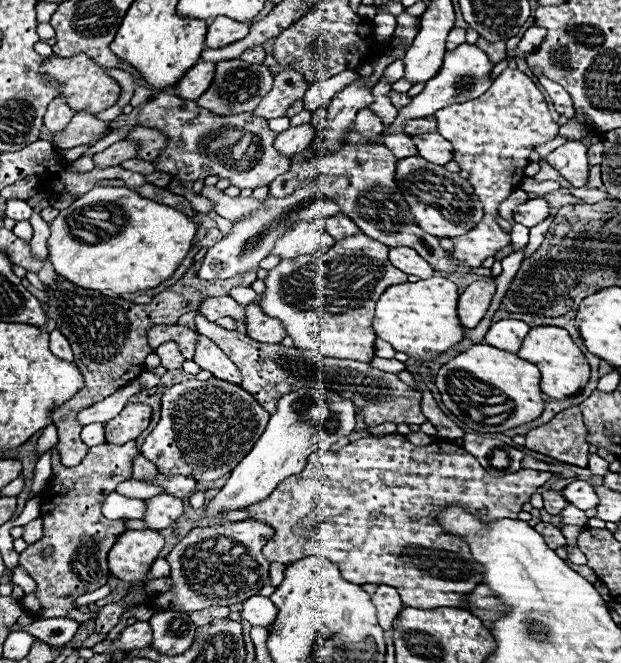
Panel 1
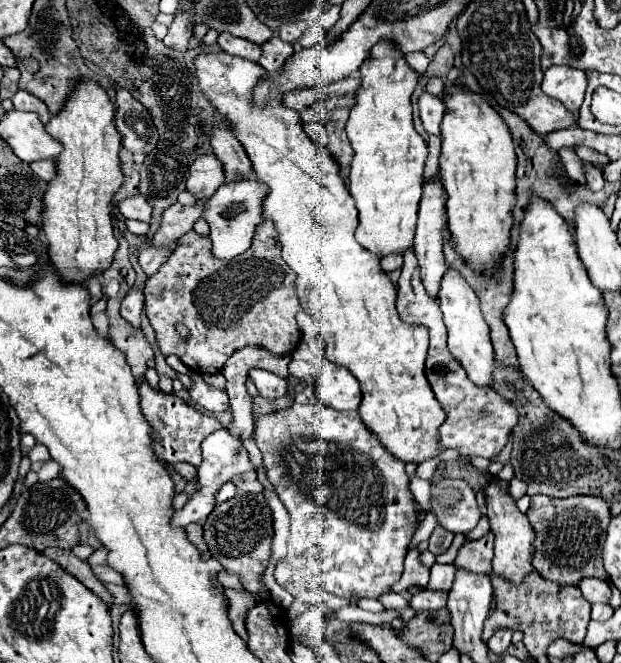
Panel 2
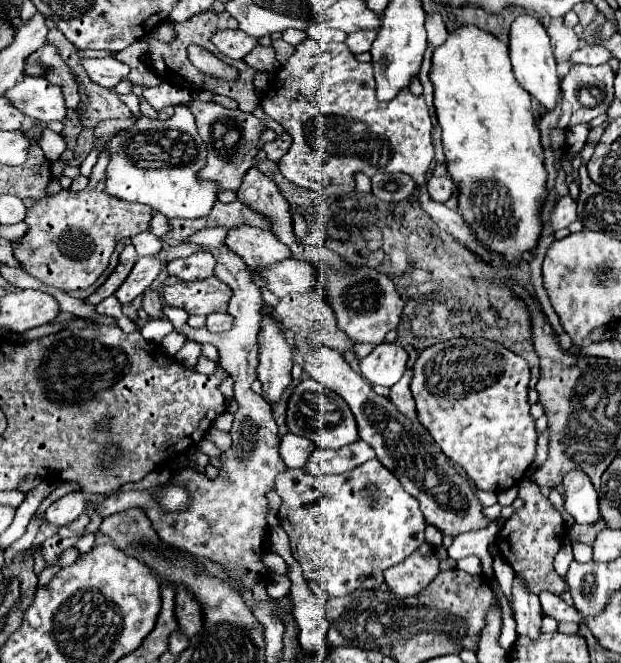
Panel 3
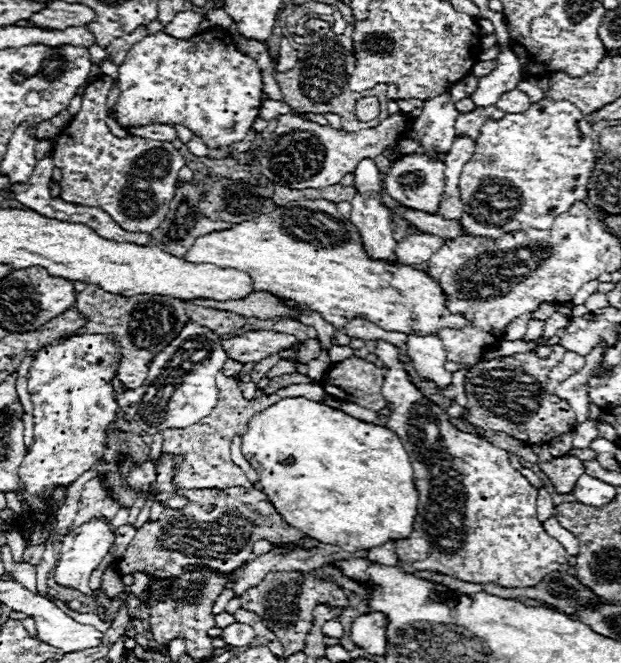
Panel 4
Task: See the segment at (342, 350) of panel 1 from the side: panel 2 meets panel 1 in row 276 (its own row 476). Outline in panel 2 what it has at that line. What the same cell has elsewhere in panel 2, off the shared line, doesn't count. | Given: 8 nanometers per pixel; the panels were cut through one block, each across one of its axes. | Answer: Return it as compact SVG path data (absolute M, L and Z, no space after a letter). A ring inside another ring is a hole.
M294 402L288 408L260 416L254 428L254 442L264 456L266 476L276 486L278 498L290 514L286 562L290 568L307 574L294 576L291 582L318 590L322 595L327 592L348 598L352 604L356 604L352 592L374 600L386 594L402 576L404 556L416 532L420 512L408 488L404 464L384 452L382 444L364 428L358 410L340 412L324 404Z

